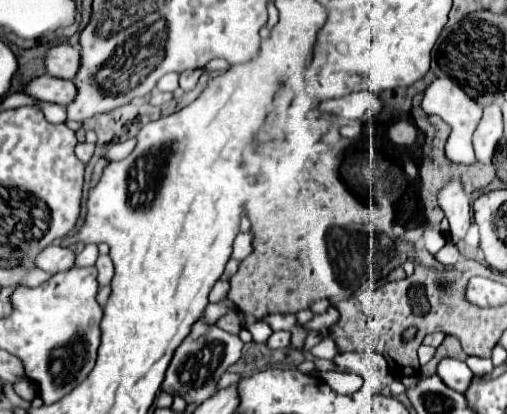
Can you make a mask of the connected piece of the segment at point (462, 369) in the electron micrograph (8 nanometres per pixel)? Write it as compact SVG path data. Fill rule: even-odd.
M442 359L438 365L438 375L442 377L442 381L446 381L446 385L450 385L452 389L458 389L460 393L466 393L474 377L468 365L458 359Z

